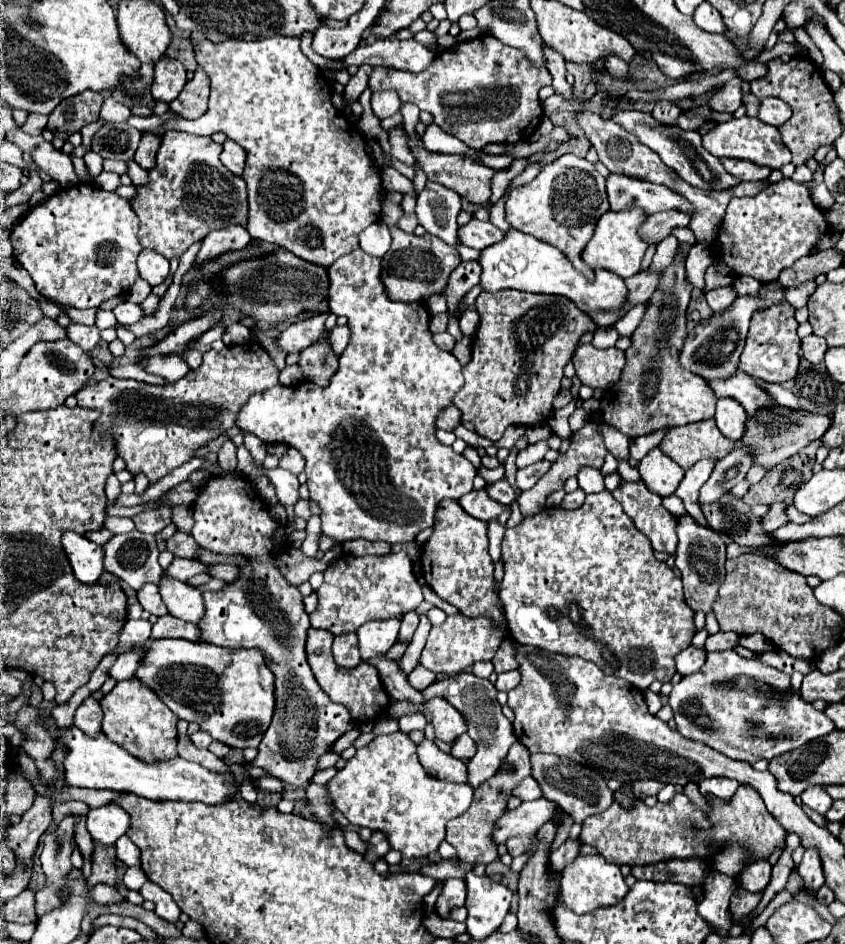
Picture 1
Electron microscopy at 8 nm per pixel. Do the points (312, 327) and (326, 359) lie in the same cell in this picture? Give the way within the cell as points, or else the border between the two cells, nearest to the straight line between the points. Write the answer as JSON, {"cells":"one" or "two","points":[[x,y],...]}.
{"cells":"two","points":[[301,352],[304,349],[310,347],[310,345],[316,343],[316,341],[320,339],[322,333],[325,330]]}

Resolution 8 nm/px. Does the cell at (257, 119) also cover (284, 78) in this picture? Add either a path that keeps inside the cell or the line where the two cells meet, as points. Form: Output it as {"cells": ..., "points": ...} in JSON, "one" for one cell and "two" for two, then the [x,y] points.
{"cells":"one","points":[[270,99]]}

